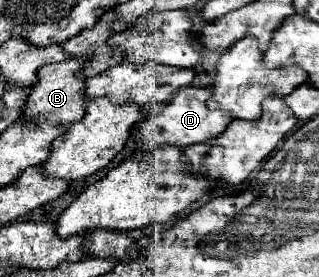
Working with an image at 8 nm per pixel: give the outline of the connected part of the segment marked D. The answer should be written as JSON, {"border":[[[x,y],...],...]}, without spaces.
{"border":[[[187,86],[187,88],[179,90],[165,108],[161,108],[157,114],[149,116],[149,120],[145,118],[141,122],[139,134],[137,134],[139,142],[143,142],[145,148],[149,148],[149,150],[159,148],[163,142],[185,148],[189,144],[205,142],[205,140],[211,140],[211,138],[223,134],[233,118],[225,110],[211,110],[207,106],[209,98],[211,98],[211,88]]]}

